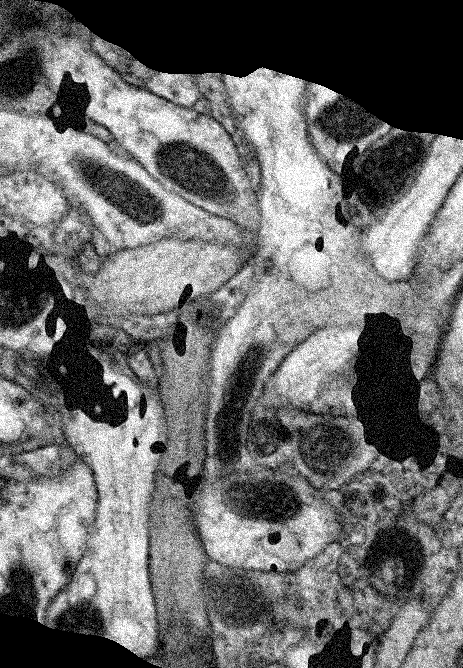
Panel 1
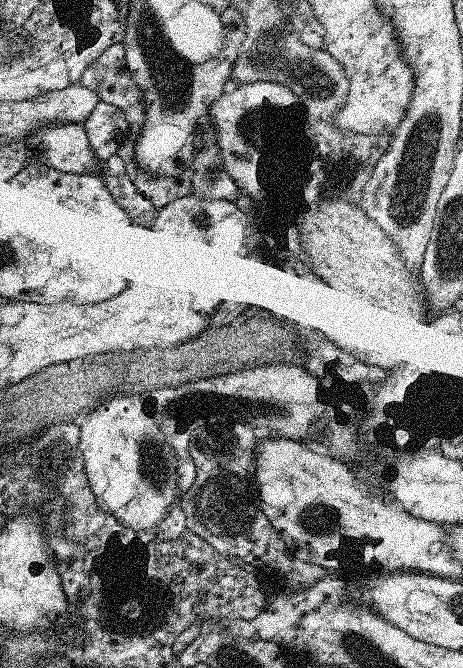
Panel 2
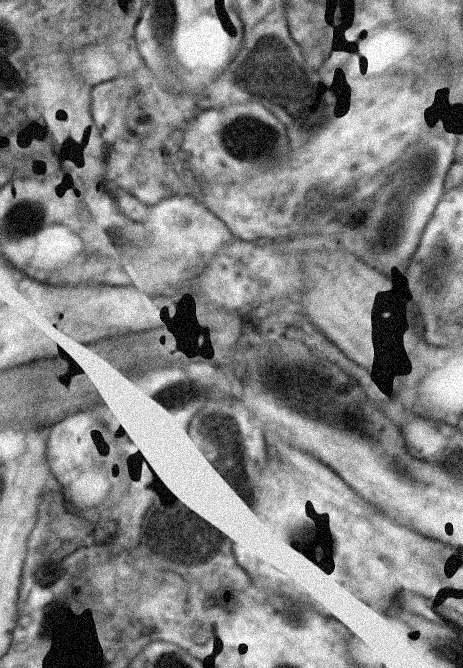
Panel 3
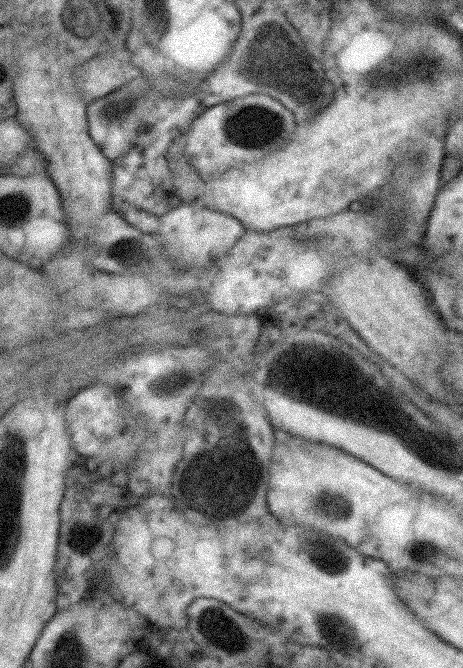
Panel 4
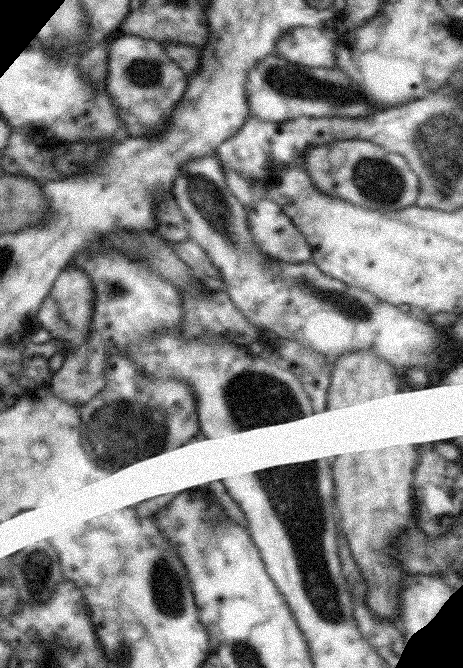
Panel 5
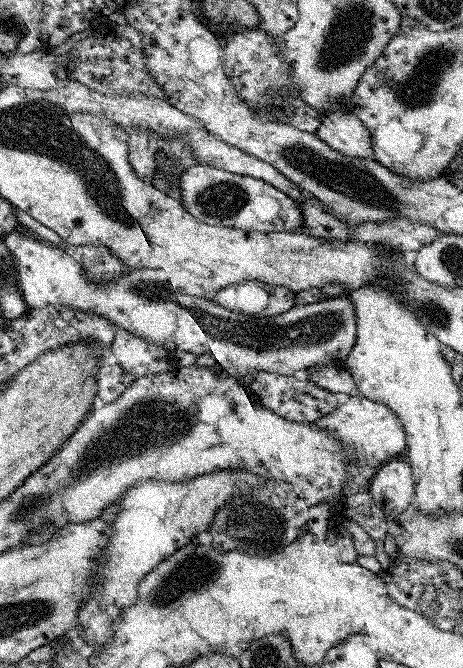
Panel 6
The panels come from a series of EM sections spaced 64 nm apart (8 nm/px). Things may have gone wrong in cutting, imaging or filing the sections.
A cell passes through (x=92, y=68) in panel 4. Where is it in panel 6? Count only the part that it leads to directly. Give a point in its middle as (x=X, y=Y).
(x=340, y=131)

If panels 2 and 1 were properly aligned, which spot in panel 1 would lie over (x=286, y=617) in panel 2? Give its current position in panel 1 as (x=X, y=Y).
(x=460, y=430)

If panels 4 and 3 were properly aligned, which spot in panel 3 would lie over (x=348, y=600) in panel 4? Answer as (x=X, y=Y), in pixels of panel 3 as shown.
(x=307, y=656)

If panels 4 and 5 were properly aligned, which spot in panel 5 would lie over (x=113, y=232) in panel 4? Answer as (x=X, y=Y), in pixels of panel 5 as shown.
(x=202, y=163)

